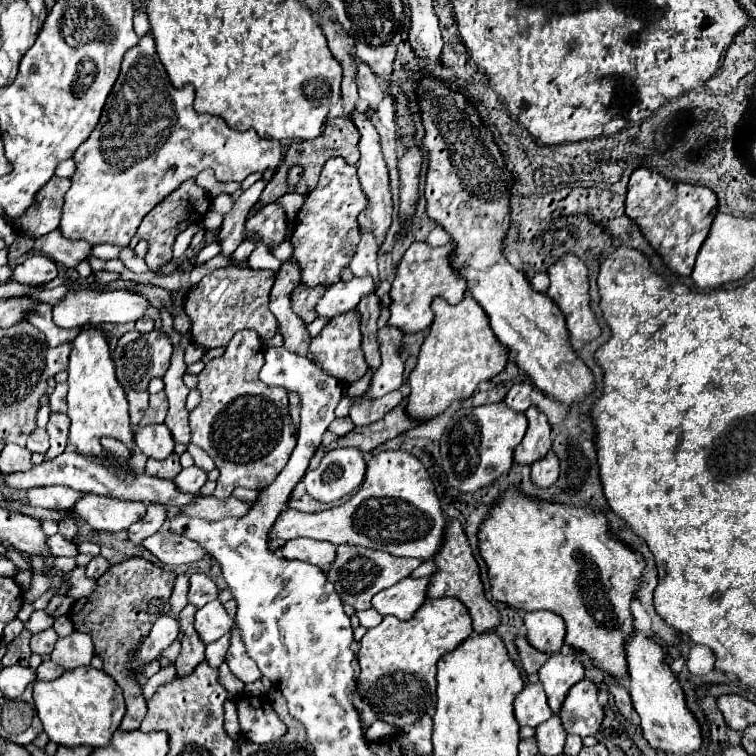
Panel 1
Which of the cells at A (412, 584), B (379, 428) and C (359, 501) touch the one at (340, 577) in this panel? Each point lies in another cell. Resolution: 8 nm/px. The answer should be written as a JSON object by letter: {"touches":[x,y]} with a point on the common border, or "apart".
{"A":{"touches":[388,587]},"B":"apart","C":{"touches":[379,549]}}

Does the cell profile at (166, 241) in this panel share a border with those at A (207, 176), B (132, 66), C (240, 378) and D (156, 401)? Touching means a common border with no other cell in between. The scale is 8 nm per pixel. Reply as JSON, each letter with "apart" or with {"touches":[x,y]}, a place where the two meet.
{"A":{"touches":[203,187]},"B":{"touches":[160,201]},"C":"apart","D":"apart"}

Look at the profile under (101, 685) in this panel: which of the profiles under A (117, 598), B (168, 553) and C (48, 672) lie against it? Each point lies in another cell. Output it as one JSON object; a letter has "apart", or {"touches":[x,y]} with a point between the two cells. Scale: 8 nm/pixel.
{"A":{"touches":[122,694]},"B":"apart","C":{"touches":[50,679]}}

